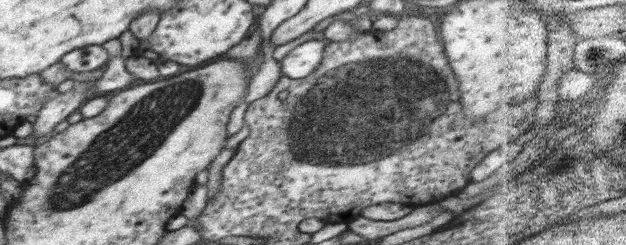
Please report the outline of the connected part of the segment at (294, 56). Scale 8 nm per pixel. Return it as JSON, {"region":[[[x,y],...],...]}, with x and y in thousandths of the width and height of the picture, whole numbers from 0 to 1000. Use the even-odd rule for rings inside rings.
{"region":[[[495,159],[465,204],[449,249],[450,302],[465,322],[489,318],[514,253],[519,171]]]}

